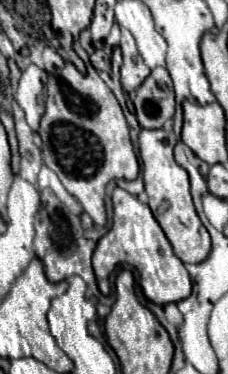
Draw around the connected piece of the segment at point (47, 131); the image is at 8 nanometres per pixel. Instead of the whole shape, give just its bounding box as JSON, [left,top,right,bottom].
[38,44,140,226]

